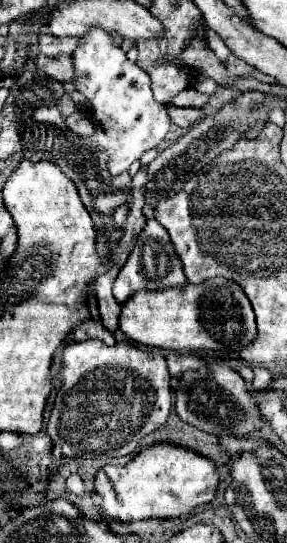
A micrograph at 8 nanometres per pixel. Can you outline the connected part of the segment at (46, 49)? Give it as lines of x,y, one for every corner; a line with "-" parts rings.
39,34
39,50
45,56
57,56
57,54
73,54
79,38
53,38
49,34

